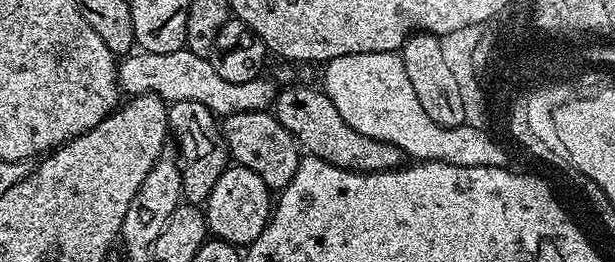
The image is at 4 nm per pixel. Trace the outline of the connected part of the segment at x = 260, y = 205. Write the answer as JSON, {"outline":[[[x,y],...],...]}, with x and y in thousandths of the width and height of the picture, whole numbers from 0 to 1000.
{"outline":[[[374,630],[359,664],[356,691],[350,691],[350,721],[343,721],[330,802],[338,878],[351,908],[380,935],[403,935],[413,927],[437,855],[441,718],[431,702],[428,676],[421,676],[421,660],[390,630]]]}

